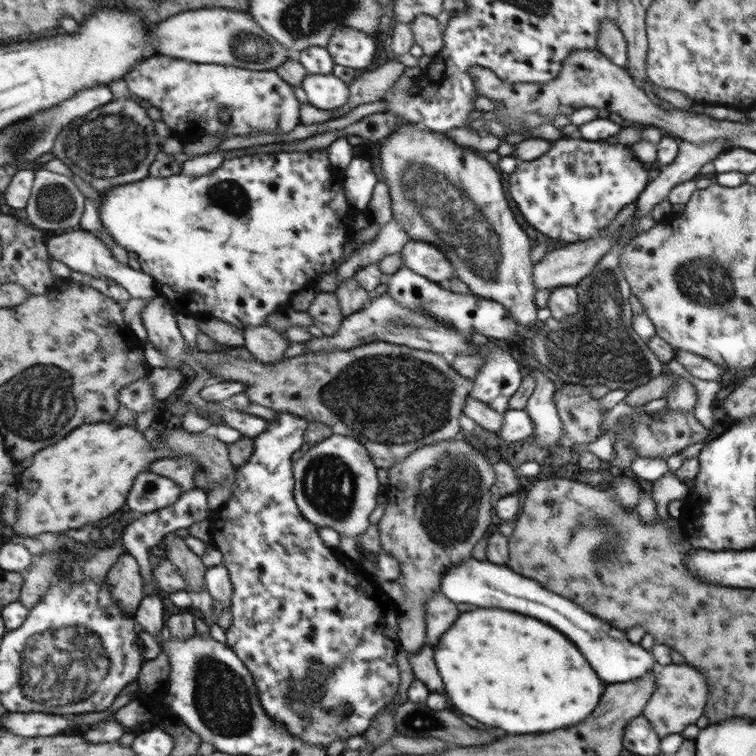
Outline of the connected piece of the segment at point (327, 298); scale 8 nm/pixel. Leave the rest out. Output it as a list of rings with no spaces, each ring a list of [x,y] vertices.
[[[317,292],[307,312],[313,325],[318,326],[323,334],[328,336],[338,331],[342,322],[346,320],[333,292]]]

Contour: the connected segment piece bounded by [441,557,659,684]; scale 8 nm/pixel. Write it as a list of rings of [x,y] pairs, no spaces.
[[[474,557],[467,558],[458,564],[449,566],[443,576],[441,592],[456,604],[468,602],[468,604],[474,604],[474,606],[480,606],[480,608],[496,606],[496,608],[504,608],[504,610],[516,610],[520,614],[532,614],[532,618],[540,618],[542,622],[556,626],[556,630],[564,630],[564,634],[568,634],[568,638],[572,638],[572,642],[576,642],[576,646],[580,646],[580,650],[584,650],[584,654],[588,654],[588,662],[592,662],[596,674],[603,678],[606,684],[623,683],[634,681],[635,678],[644,678],[653,668],[659,667],[652,653],[642,648],[638,643],[632,643],[626,637],[625,631],[596,615],[590,614],[579,604],[572,602],[571,599],[548,590],[537,579],[528,578],[517,571],[513,571],[510,566],[488,562],[487,560],[479,561]]]

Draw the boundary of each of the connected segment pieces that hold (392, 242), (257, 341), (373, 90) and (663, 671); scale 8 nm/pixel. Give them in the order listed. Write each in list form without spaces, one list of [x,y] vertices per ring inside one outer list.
[[[391,219],[381,228],[376,237],[365,240],[362,246],[359,246],[360,248],[354,250],[350,259],[339,266],[336,286],[340,285],[346,278],[353,277],[358,269],[364,268],[368,264],[379,264],[390,254],[400,253],[408,241],[410,238],[402,230],[400,223]]]
[[[257,326],[245,330],[248,351],[256,361],[266,365],[279,362],[284,357],[289,340],[272,327]]]
[[[395,58],[372,71],[360,74],[358,78],[349,82],[350,96],[348,102],[331,111],[340,117],[360,104],[368,104],[368,102],[376,102],[376,100],[385,98],[387,90],[393,86],[393,82],[399,80],[399,76],[406,68]]]
[[[671,662],[658,668],[655,692],[652,693],[651,701],[644,710],[644,718],[650,721],[650,725],[660,739],[671,734],[681,734],[706,713],[710,696],[710,683],[702,671],[688,662],[681,664]]]

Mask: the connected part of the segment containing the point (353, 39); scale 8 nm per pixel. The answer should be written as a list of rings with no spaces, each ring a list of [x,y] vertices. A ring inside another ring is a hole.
[[[350,27],[334,30],[325,47],[340,66],[363,69],[376,60],[374,38]]]

